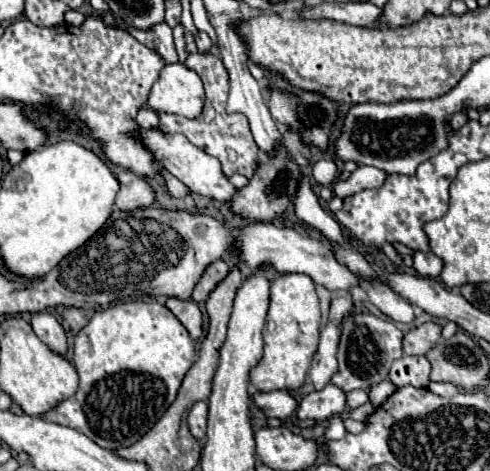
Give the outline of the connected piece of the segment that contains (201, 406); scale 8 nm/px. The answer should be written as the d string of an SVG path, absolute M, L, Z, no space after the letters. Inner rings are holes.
M197 401L189 411L189 429L195 439L203 439L207 431L207 403Z

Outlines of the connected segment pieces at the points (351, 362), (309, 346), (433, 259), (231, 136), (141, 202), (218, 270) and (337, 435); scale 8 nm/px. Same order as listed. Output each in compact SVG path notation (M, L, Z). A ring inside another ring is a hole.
M351 313L341 321L341 341L339 341L339 371L333 375L331 383L341 387L345 393L353 389L369 389L371 385L383 381L391 369L391 363L401 357L403 333L385 319L367 313Z
M301 273L277 275L271 285L271 305L267 313L267 325L263 329L265 351L261 361L251 369L249 377L255 389L275 391L299 389L309 371L311 359L319 343L319 297L315 293L313 281Z
M415 251L413 253L413 267L423 277L437 277L443 269L443 261L437 255L433 255L431 251L425 251L425 253Z
M191 53L189 59L185 61L185 65L189 69L193 69L201 77L201 81L205 85L207 99L205 99L203 113L197 119L185 119L185 117L171 115L171 113L159 113L159 129L165 131L165 133L181 133L193 145L197 145L205 153L217 157L221 161L223 173L227 177L231 177L233 173L241 173L245 177L251 177L253 171L255 171L255 165L259 161L259 147L253 141L253 135L249 131L249 121L245 119L245 115L241 115L241 113L227 113L225 111L227 97L229 97L229 73L225 71L221 59L211 55L211 53ZM227 149L233 149L237 153L235 161L229 161Z
M121 171L117 173L119 179L119 195L115 205L121 211L135 211L135 209L143 209L149 207L155 201L155 189L151 187L151 183L131 171Z
M223 259L213 261L213 263L205 269L203 277L199 279L199 283L195 285L191 299L193 299L195 303L203 303L203 301L207 299L207 295L213 291L213 287L215 287L227 273L229 273L229 265L227 265Z
M333 417L325 429L325 439L343 439L345 437L345 427L343 427L343 419L341 417Z

